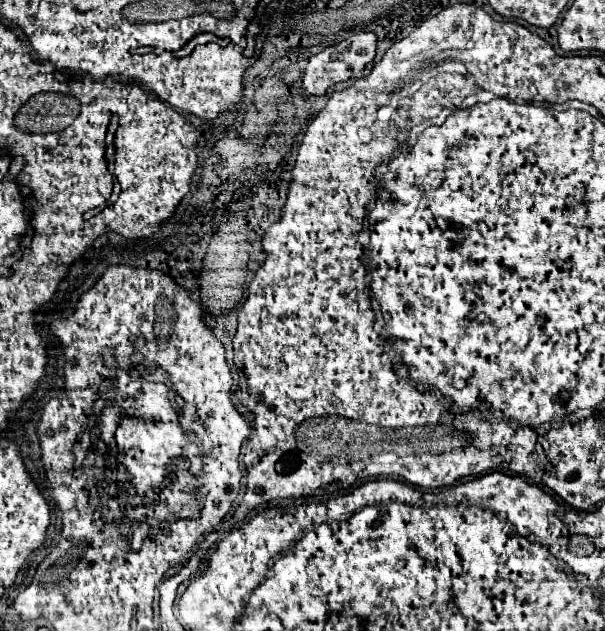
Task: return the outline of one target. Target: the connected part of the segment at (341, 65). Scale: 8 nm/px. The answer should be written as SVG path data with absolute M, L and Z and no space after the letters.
M356 33L332 47L326 47L324 51L310 57L306 71L304 71L304 89L312 95L326 95L328 89L334 87L336 83L360 77L364 67L374 59L374 53L376 53L376 35L374 33Z

